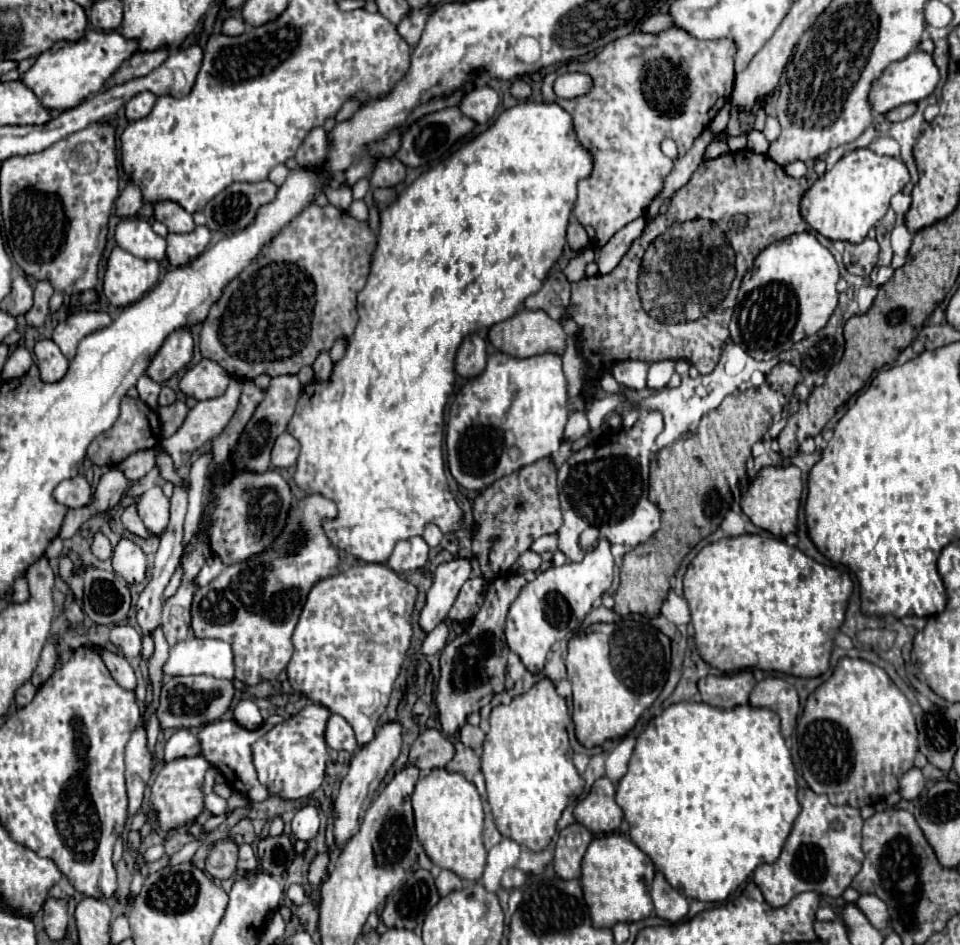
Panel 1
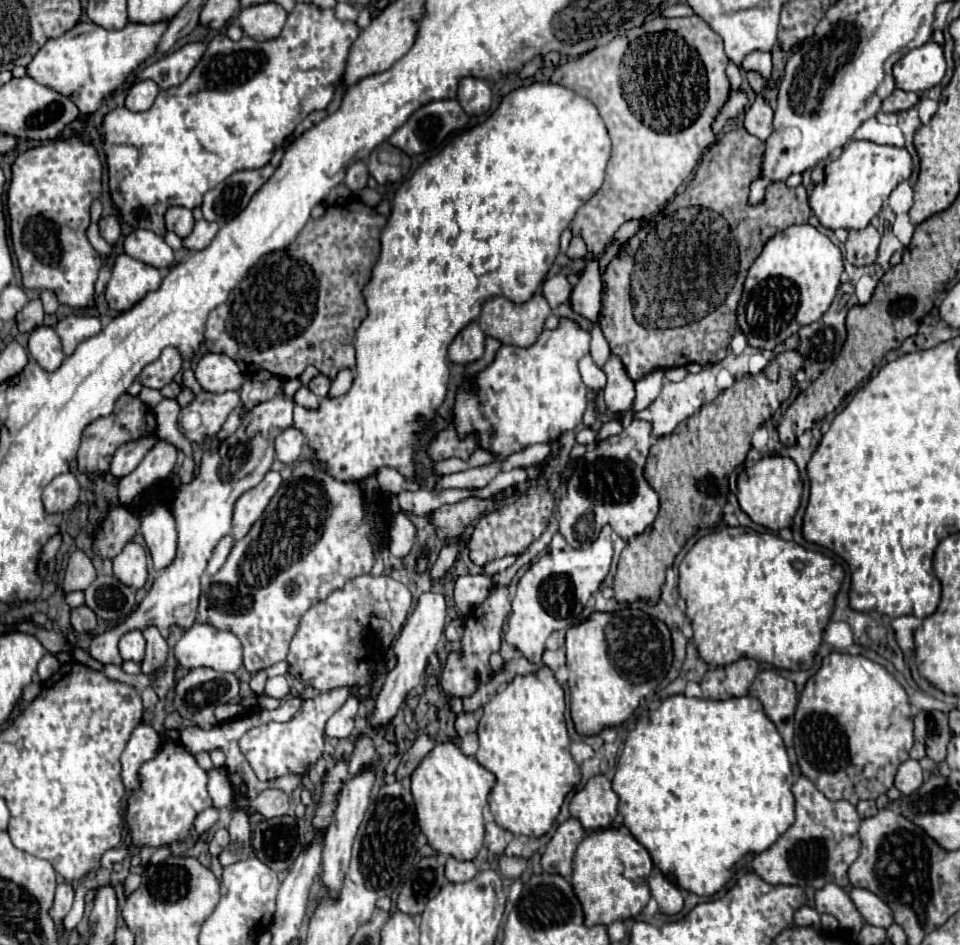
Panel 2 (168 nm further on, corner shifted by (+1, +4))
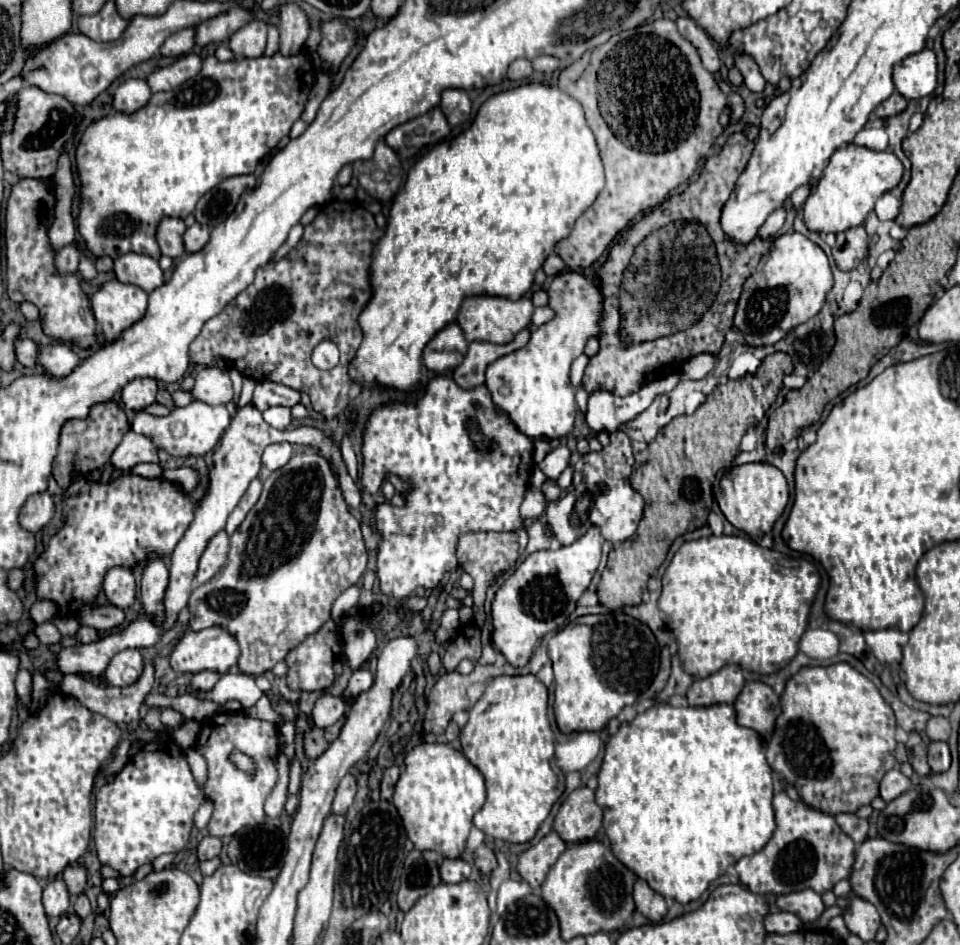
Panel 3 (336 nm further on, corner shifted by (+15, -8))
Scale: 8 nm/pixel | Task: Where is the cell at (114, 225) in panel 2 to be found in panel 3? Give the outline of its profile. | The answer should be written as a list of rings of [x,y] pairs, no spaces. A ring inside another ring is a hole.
[[[72,242],[70,246],[64,246],[60,252],[56,252],[56,258],[54,258],[54,266],[56,266],[56,272],[62,276],[62,274],[74,274],[78,272],[78,260],[80,260],[80,254],[78,254],[78,242]]]

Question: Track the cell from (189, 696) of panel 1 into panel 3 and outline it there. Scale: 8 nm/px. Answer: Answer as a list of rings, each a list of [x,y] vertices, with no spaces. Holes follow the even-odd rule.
[[[202,670],[198,674],[194,674],[190,688],[198,688],[198,690],[210,690],[216,682],[218,682],[220,674],[212,672],[212,670]]]

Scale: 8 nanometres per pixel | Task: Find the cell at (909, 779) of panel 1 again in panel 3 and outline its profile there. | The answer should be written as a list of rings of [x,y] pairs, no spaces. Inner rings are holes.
[[[892,768],[884,774],[880,782],[880,796],[884,802],[892,802],[892,798],[898,798],[904,790],[910,788],[910,778],[906,778],[900,768]]]

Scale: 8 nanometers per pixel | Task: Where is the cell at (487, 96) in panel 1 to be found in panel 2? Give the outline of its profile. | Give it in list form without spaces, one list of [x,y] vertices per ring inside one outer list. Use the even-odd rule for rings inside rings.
[[[464,78],[458,88],[458,98],[460,106],[466,110],[470,116],[482,116],[490,110],[492,104],[492,90],[484,80],[478,78]]]

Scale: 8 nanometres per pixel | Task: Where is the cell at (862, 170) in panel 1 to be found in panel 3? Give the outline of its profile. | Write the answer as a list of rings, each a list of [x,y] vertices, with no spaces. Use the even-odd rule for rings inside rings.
[[[846,144],[838,148],[824,168],[816,190],[808,196],[804,204],[804,222],[808,230],[838,234],[852,226],[860,226],[866,220],[868,212],[874,210],[876,200],[884,192],[898,186],[902,174],[904,166],[894,152],[876,152],[856,144]]]

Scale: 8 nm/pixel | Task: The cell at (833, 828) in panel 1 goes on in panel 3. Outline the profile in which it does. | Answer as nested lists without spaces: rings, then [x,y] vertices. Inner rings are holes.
[[[784,790],[774,796],[776,830],[770,842],[756,854],[744,856],[736,862],[742,884],[754,894],[788,894],[812,888],[818,894],[832,890],[836,882],[850,878],[856,860],[854,840],[842,832],[836,820],[828,814],[812,810],[794,802]]]

